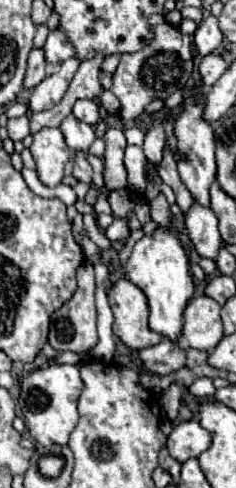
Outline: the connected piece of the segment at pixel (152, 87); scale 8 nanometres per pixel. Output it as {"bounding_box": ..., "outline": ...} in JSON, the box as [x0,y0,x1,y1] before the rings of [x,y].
{"bounding_box":[110,23,194,119],"outline":[[[170,23],[154,25],[150,31],[152,31],[152,41],[136,53],[124,53],[120,57],[120,63],[114,73],[114,83],[112,83],[110,91],[120,101],[122,119],[136,119],[142,115],[144,107],[150,101],[168,99],[176,89],[186,87],[186,83],[192,75],[192,69],[194,69],[192,39],[188,35],[180,33]]]}

